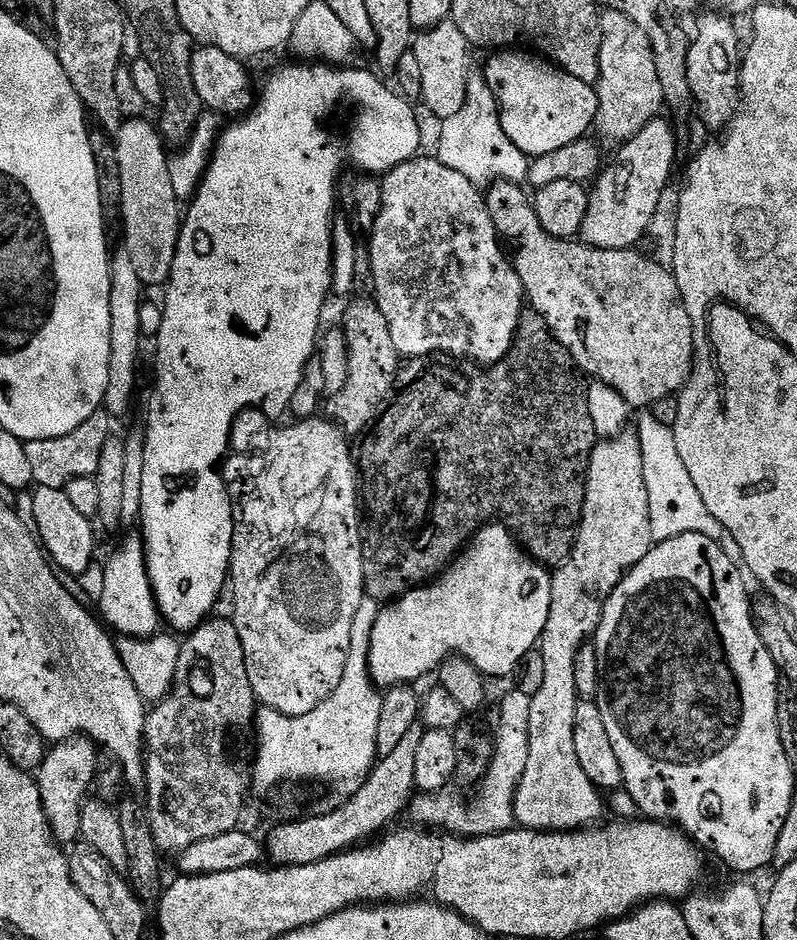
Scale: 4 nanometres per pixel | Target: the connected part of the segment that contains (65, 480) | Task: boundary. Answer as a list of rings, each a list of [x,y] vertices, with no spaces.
[[[101,410],[78,430],[70,430],[70,434],[62,434],[62,438],[46,438],[45,440],[29,440],[25,443],[26,459],[30,461],[32,483],[36,486],[64,489],[76,477],[95,477],[98,470],[98,461],[102,458],[102,446],[106,446],[108,437],[113,435],[113,417]]]

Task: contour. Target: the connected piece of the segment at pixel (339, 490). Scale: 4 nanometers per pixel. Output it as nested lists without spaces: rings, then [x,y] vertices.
[[[313,418],[310,420],[296,420],[292,422],[289,428],[283,426],[277,427],[270,450],[266,453],[266,458],[262,458],[262,462],[254,465],[256,472],[256,484],[251,488],[237,494],[234,500],[234,538],[232,539],[232,567],[230,569],[230,596],[232,592],[232,613],[230,619],[234,627],[238,630],[238,638],[242,638],[242,650],[246,654],[246,674],[250,674],[250,686],[254,690],[257,701],[263,707],[273,708],[287,716],[301,716],[302,714],[310,714],[310,710],[314,710],[322,702],[326,702],[326,698],[330,698],[330,694],[334,694],[334,690],[338,690],[338,682],[342,682],[342,674],[346,674],[346,662],[348,655],[352,649],[352,631],[354,630],[354,614],[358,614],[358,610],[362,606],[362,602],[366,599],[364,590],[364,537],[362,535],[362,508],[358,503],[358,464],[354,459],[354,452],[348,449],[350,444],[349,437],[345,436],[337,424],[332,423],[327,418]]]

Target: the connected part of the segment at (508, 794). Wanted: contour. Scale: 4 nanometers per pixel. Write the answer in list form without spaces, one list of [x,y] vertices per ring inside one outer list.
[[[512,690],[504,700],[504,705],[498,708],[500,717],[500,735],[496,737],[496,756],[489,766],[484,779],[480,781],[475,789],[476,797],[467,804],[458,793],[453,790],[443,792],[430,792],[427,794],[413,795],[410,801],[410,813],[412,812],[411,823],[416,826],[423,826],[428,830],[439,830],[445,834],[471,838],[474,836],[493,836],[499,832],[507,832],[516,824],[516,811],[514,810],[514,798],[516,787],[520,785],[520,775],[526,770],[526,758],[530,754],[530,706],[532,698],[517,690]]]

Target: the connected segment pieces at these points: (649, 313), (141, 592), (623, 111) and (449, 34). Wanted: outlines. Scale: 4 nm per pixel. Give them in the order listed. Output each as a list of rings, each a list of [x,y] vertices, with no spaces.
[[[498,180],[487,189],[486,199],[498,236],[512,240],[516,247],[514,267],[531,311],[546,318],[546,326],[550,326],[554,338],[572,355],[577,369],[588,371],[593,381],[618,390],[633,409],[648,410],[667,396],[675,397],[691,378],[696,357],[694,326],[690,314],[686,314],[675,276],[665,265],[663,268],[636,248],[602,250],[576,238],[559,240],[546,234],[542,222],[538,222],[533,197],[524,190],[521,185]]]
[[[132,530],[122,546],[109,558],[104,566],[100,586],[99,615],[103,623],[119,635],[136,639],[148,639],[160,627],[160,615],[153,598],[152,583],[149,581],[148,565],[145,558],[144,535]]]
[[[607,10],[600,12],[600,29],[604,37],[600,47],[600,76],[594,85],[598,98],[594,128],[600,131],[601,141],[609,140],[613,146],[619,146],[657,119],[666,105],[662,82],[658,82],[656,55],[646,34],[626,14]]]
[[[447,20],[419,33],[413,41],[412,51],[421,67],[423,104],[426,104],[439,121],[458,114],[465,104],[466,86],[470,75],[470,69],[468,69],[470,45],[465,35],[455,23]]]

